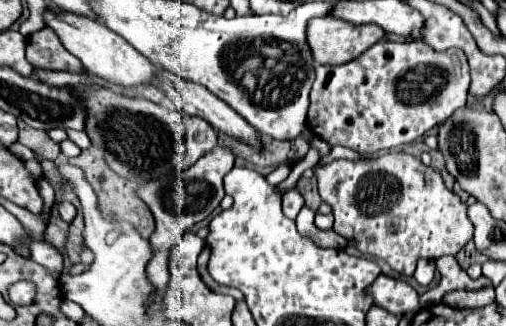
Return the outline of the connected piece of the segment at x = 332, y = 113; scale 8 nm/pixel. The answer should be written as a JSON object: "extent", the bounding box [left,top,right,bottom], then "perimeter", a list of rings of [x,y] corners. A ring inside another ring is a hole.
{"extent":[308,41,470,155],"perimeter":[[[380,41],[358,59],[344,65],[318,65],[310,93],[308,121],[312,133],[330,143],[348,147],[360,155],[374,155],[398,145],[406,145],[426,135],[432,127],[448,119],[452,111],[466,105],[470,87],[470,67],[462,49],[434,51],[424,41]]]}

